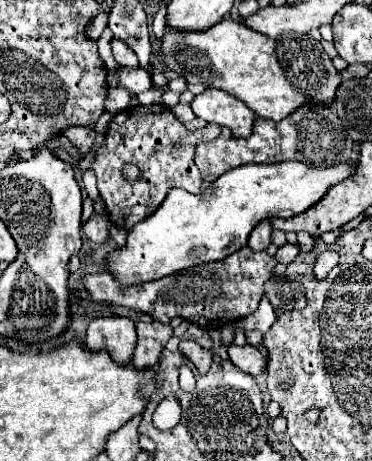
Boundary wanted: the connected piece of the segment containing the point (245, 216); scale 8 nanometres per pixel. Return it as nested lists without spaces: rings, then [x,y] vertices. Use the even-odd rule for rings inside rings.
[[[297,160],[277,164],[239,166],[219,176],[209,190],[189,194],[173,188],[163,204],[127,236],[127,246],[109,254],[109,272],[121,284],[151,282],[179,270],[217,262],[247,244],[251,230],[269,218],[291,218],[317,204],[337,182],[353,176],[355,162],[317,168]]]

